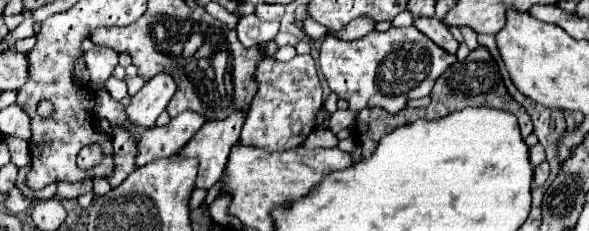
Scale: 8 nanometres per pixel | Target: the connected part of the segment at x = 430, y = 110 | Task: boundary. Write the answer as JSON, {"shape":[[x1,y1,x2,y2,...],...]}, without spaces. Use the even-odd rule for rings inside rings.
{"shape":[[476,46,476,50,472,50,464,62,454,62,434,84,432,88,432,94,430,94,432,102,428,108,418,108,418,110,410,110,412,114,414,112,420,112,420,114,414,114,416,118,428,118,428,120,436,120,440,116,446,116,450,112,456,112,456,110,462,110,466,106,488,106,488,108,500,108,500,110,508,110,510,114,514,114,518,118,518,124,520,124,520,132,522,136,526,138,530,132,532,132,532,120,530,116,526,114,526,110,506,92,506,86,504,86,504,80,500,76,500,70,498,70,498,64,496,60,492,58,492,54,488,52,486,46]]}

